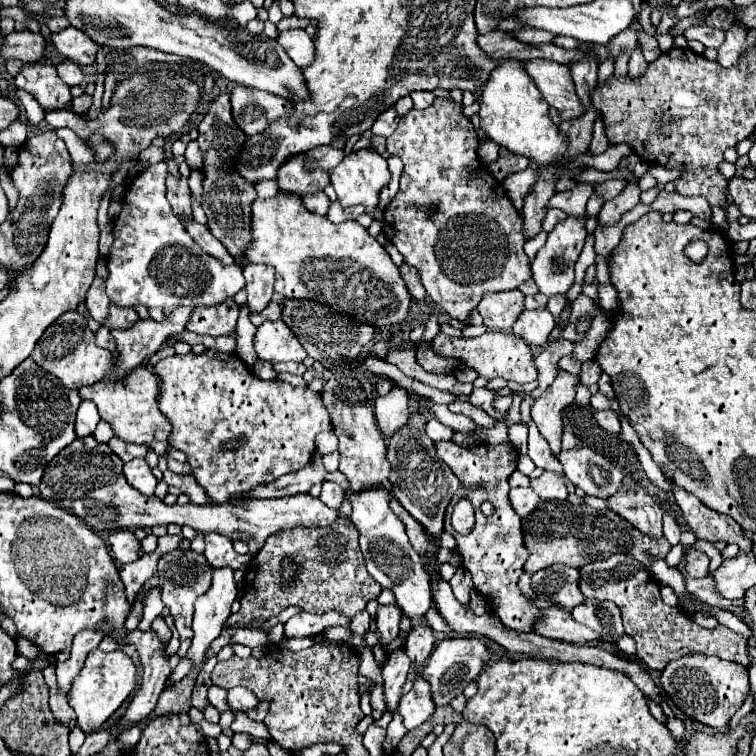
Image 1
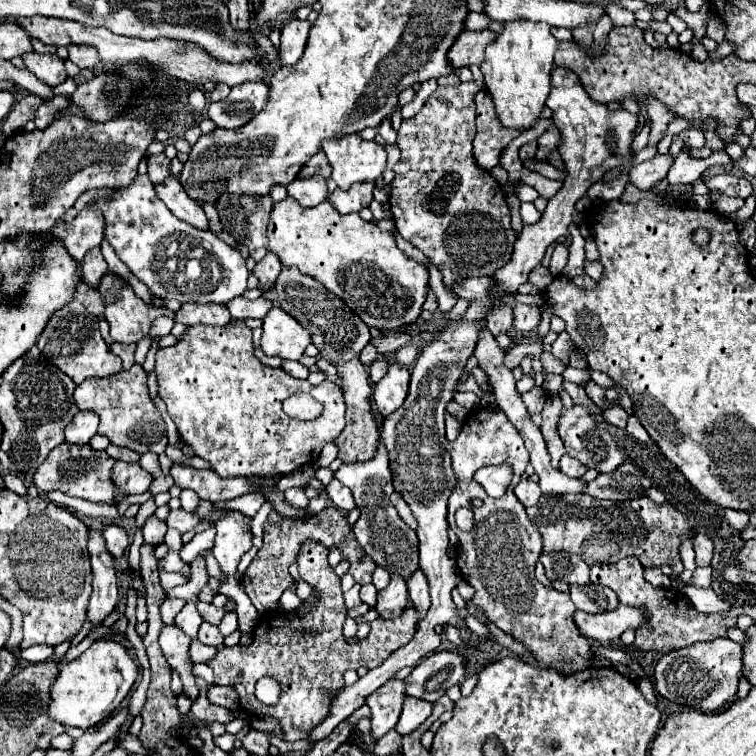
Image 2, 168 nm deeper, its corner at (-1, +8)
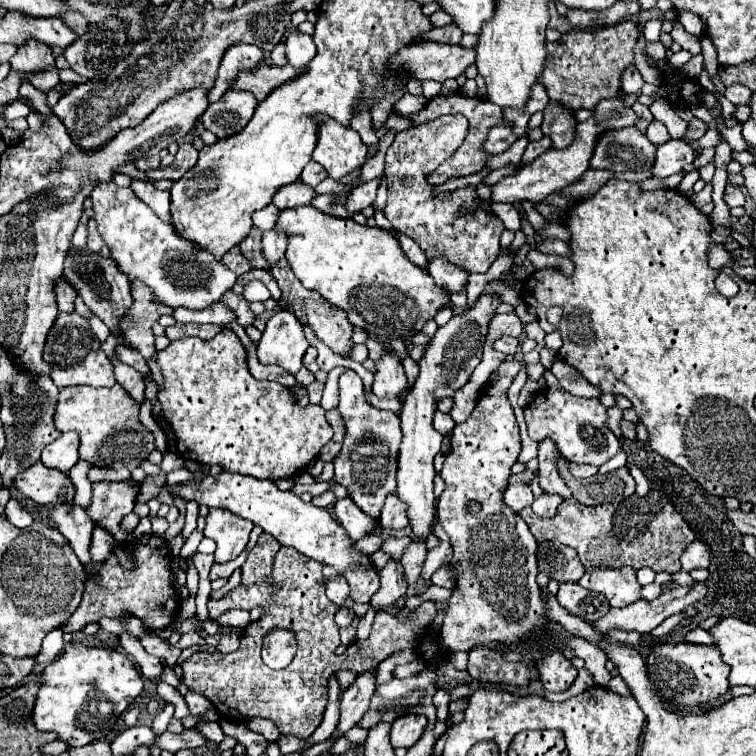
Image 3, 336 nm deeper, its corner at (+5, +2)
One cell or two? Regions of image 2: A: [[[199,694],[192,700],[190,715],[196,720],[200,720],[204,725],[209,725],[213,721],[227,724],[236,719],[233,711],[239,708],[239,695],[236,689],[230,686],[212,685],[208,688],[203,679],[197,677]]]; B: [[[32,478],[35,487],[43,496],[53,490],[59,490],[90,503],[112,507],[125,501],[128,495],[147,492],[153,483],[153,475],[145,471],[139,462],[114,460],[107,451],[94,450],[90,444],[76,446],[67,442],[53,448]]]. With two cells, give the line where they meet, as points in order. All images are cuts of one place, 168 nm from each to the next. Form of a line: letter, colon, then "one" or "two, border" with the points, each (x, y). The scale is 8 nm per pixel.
A: two, border (207, 691), (207, 697), (212, 703), (232, 711)
B: two, border (115, 460), (111, 467), (111, 480), (121, 492), (128, 494)

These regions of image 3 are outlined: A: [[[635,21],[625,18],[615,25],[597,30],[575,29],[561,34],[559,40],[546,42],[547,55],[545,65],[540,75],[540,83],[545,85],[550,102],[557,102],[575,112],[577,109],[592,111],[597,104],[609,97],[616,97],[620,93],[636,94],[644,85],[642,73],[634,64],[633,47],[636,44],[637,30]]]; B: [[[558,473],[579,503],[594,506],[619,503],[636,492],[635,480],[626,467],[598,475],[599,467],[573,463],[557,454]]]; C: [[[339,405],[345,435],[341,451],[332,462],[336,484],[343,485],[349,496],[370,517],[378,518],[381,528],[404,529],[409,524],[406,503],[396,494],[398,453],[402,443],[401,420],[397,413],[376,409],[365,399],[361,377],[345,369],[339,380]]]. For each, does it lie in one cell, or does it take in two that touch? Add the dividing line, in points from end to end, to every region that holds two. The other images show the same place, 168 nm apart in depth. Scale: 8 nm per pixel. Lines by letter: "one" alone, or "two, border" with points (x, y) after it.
A: two, border (633, 64), (630, 64), (622, 72), (619, 80), (621, 89)
B: two, border (570, 462), (568, 470), (577, 478), (585, 478), (596, 474)
C: two, border (395, 492), (391, 492), (384, 499), (378, 517)

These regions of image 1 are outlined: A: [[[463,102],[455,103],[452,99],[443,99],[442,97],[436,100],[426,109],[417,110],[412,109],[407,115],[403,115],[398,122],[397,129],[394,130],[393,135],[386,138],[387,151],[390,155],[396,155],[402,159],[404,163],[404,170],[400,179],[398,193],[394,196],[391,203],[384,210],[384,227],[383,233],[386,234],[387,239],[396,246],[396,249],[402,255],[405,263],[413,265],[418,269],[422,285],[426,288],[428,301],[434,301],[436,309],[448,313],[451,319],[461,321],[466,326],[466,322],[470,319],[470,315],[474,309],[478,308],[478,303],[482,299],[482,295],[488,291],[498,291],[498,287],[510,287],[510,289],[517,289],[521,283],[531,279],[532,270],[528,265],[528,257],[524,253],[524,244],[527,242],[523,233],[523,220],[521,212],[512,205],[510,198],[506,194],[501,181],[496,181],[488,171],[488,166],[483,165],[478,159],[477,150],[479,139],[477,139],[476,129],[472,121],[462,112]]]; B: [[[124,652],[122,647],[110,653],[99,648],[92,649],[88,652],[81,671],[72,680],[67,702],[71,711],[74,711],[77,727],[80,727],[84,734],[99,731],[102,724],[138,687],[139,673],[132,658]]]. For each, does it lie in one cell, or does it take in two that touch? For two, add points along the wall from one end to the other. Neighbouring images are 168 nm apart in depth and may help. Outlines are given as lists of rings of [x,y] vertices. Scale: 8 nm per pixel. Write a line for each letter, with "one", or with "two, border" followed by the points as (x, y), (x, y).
A: one
B: one

